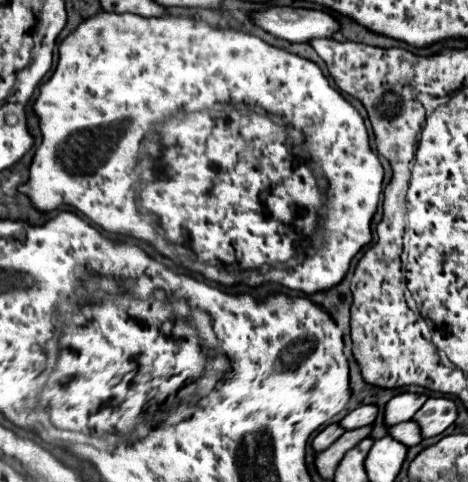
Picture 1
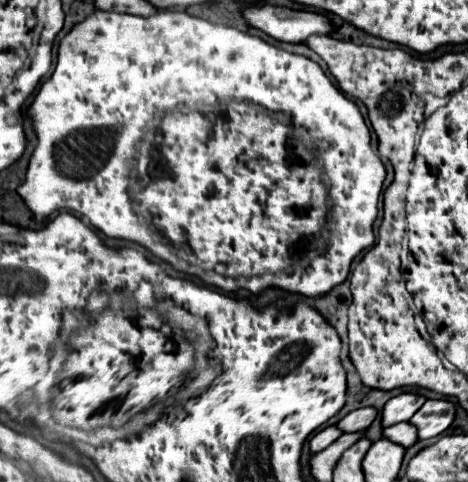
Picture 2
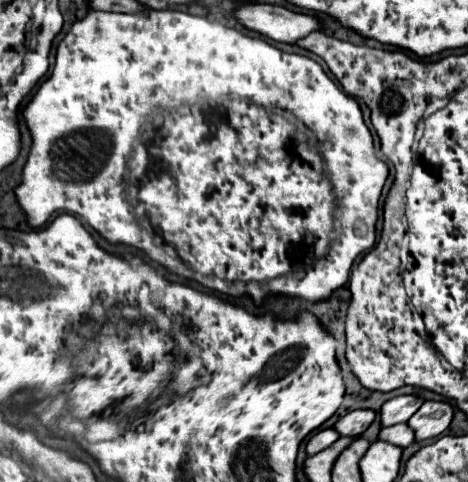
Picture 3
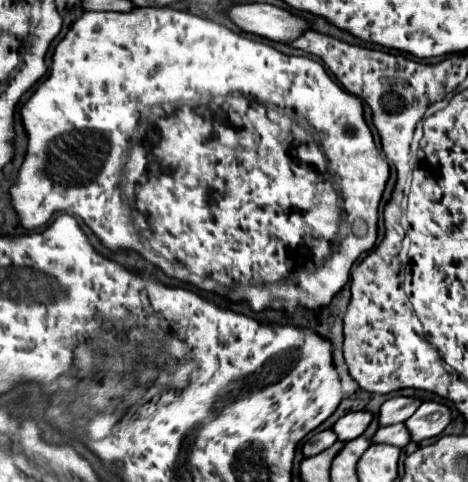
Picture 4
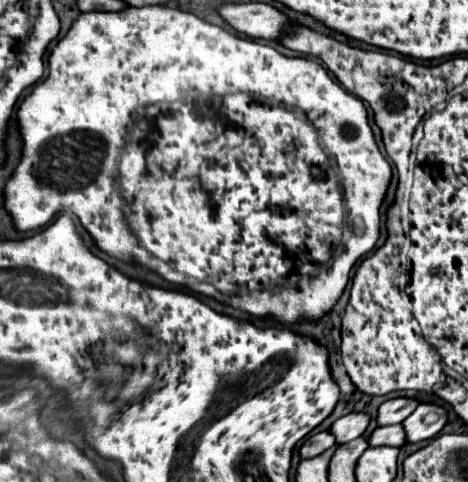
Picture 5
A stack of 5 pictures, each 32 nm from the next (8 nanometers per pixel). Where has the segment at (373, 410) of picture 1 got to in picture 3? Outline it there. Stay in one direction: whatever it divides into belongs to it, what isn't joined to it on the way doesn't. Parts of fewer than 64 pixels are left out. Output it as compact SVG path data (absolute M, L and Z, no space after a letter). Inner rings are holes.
M354 410L354 412L348 412L344 418L340 418L334 426L334 430L340 434L340 436L360 436L374 420L374 412L372 410Z

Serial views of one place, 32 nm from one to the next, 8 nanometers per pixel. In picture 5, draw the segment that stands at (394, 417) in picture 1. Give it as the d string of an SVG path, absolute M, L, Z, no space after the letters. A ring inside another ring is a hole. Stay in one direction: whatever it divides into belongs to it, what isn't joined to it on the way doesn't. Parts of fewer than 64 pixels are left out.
M392 398L392 400L386 400L378 408L378 426L400 424L404 418L408 418L414 412L416 406L418 406L418 402L412 400L412 398Z

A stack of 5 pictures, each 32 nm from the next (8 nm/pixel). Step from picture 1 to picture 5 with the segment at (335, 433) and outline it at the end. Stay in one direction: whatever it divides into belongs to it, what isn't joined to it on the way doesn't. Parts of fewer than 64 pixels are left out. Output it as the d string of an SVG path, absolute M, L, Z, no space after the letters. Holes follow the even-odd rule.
M320 432L320 434L314 434L310 436L302 448L300 448L300 458L302 460L308 460L308 458L316 458L320 456L322 452L326 452L328 448L332 448L336 444L334 436L330 432Z

